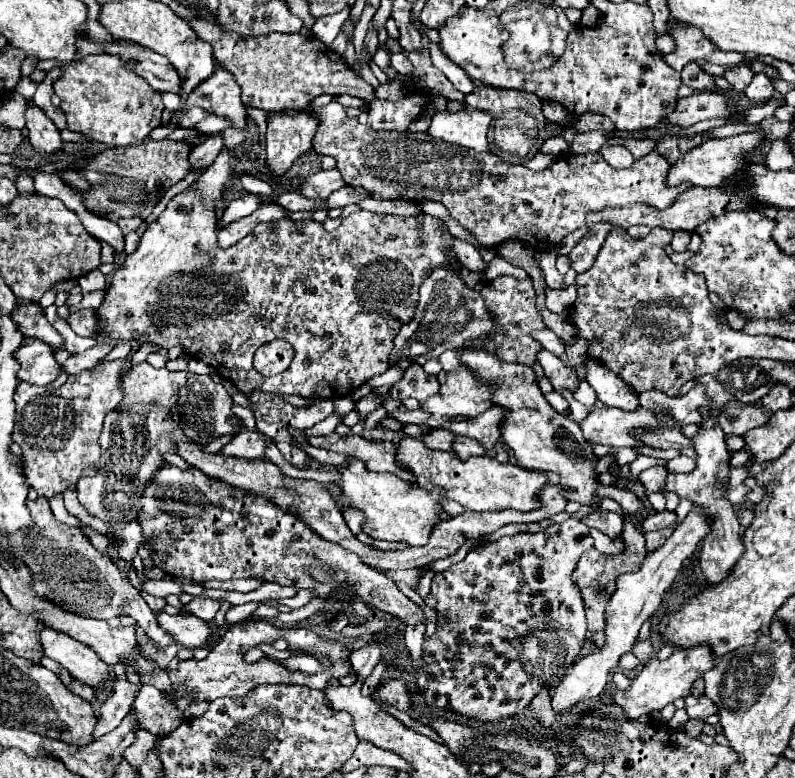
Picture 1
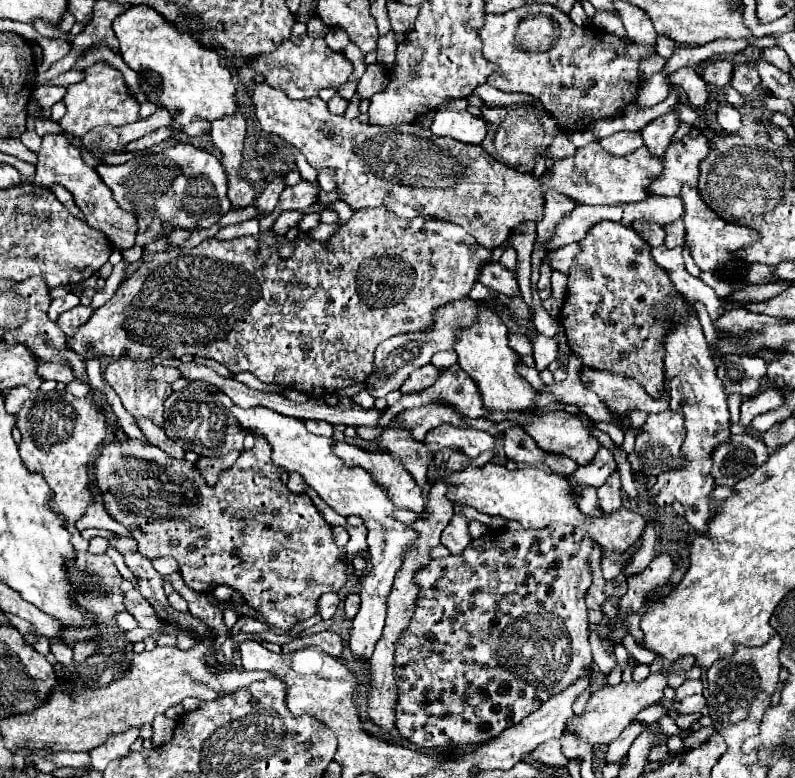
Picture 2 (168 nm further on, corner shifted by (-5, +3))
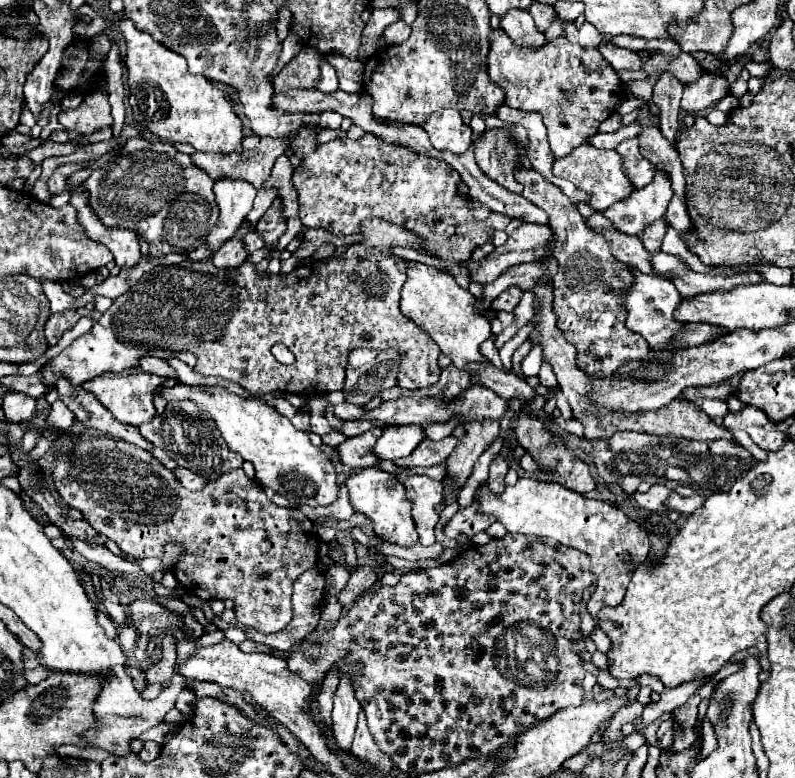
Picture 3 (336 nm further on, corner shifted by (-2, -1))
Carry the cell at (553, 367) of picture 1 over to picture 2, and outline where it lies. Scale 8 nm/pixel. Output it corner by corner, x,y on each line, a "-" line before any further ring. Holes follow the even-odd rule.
510,333
510,343
512,347
516,347
516,351
520,351
520,355
532,355
532,343
524,337
524,335
516,335
516,333

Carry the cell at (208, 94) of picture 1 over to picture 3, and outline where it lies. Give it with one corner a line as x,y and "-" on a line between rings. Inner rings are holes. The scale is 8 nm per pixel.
219,179
213,187
213,193
219,207
219,221
211,227
205,245
211,253
217,253
219,247
229,241
241,227
245,215
253,207
257,189
251,183
241,183
241,179

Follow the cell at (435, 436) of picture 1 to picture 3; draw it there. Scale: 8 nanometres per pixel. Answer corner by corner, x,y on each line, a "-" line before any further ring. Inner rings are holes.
357,435
357,437
351,437
351,439
345,439
339,447
337,447
337,453
339,453
339,461
345,465
345,467
353,467
353,469
363,469
363,467
375,467
379,461
373,459
373,455
369,455
369,445
363,443
363,435

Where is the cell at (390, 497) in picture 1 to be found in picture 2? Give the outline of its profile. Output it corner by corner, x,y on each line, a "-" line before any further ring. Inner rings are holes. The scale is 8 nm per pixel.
236,405
232,407
232,415
252,435
264,435
268,439
268,443
272,445
272,459
276,461
276,465
284,467
288,473
298,471
304,477
304,481
310,487
314,487
318,491
318,495
336,513
340,513
342,517
350,517
350,515
362,517
362,521
368,529
372,569
362,581
362,591
360,591
362,607
360,607
358,615
354,617
348,643
350,643
354,657
370,659
374,645
380,639
382,629
384,629
386,599
388,599
388,593
392,589
394,575
402,569
402,561
404,561
402,555
408,553
416,545
416,541
420,537
418,531
414,531
410,525
392,517
392,513
396,511
396,505
390,501
386,487
382,487
372,477
372,473
368,473
362,467
346,467
344,461
338,455
332,453
332,439
318,437
318,435
310,433
304,427
302,419
280,415
280,413
276,413
272,409
264,409
264,407
240,409

